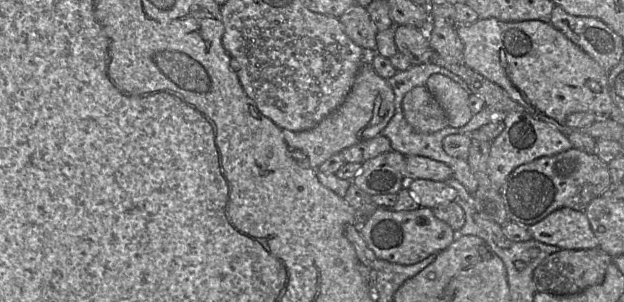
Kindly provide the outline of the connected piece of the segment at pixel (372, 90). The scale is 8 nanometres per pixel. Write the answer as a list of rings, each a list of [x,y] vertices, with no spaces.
[[[366,51],[365,63],[360,68],[352,88],[347,94],[345,100],[335,111],[325,117],[319,124],[310,130],[300,132],[284,130],[285,140],[290,153],[292,151],[301,152],[309,161],[310,166],[308,168],[318,170],[322,163],[329,160],[334,155],[343,154],[345,150],[356,144],[382,135],[383,130],[389,124],[395,113],[394,99],[395,95],[388,80],[377,75],[377,73],[371,67],[371,56],[369,56],[368,52]]]

